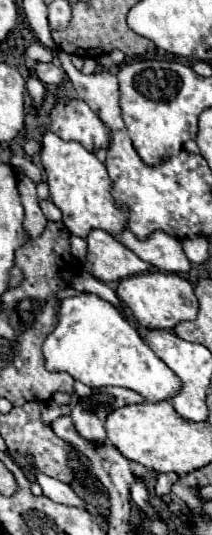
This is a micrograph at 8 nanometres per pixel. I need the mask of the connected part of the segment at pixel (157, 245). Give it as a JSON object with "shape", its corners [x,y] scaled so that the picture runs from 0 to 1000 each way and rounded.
{"shape":[[[585,428],[557,450],[642,473],[675,488],[736,499],[745,507],[792,507],[792,510],[887,510],[896,507],[896,488],[849,450],[764,432],[717,436],[689,450],[660,450],[604,428]]]}

